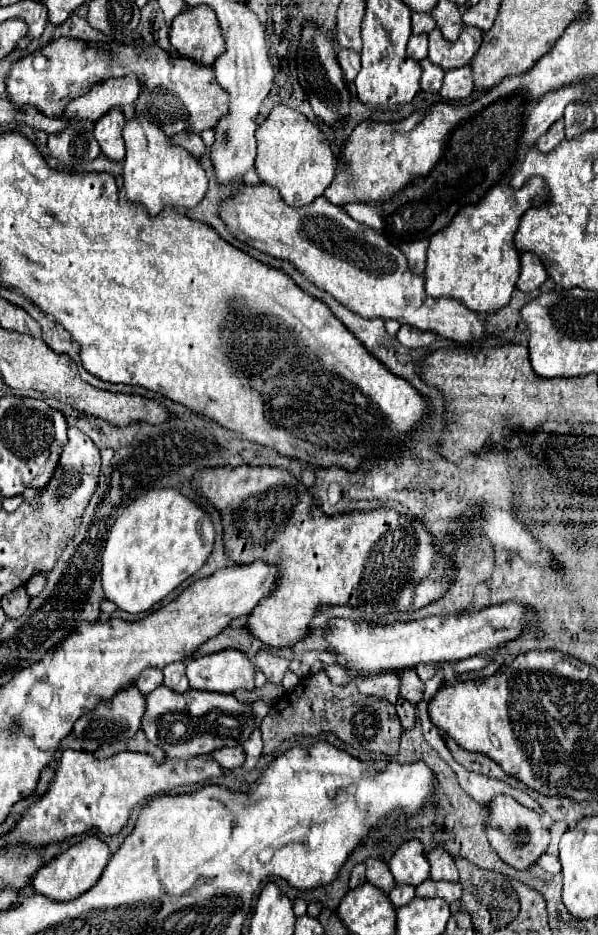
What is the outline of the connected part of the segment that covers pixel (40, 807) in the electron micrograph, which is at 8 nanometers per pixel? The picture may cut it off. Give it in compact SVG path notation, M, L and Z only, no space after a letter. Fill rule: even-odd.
M67 748L61 754L55 778L47 792L21 814L21 818L5 834L1 848L39 850L53 842L65 842L91 830L93 826L103 834L119 834L135 806L177 786L195 784L195 772L209 772L217 776L223 774L223 768L211 758L167 760L165 764L157 764L147 754L119 752L117 756L97 760L91 752Z

